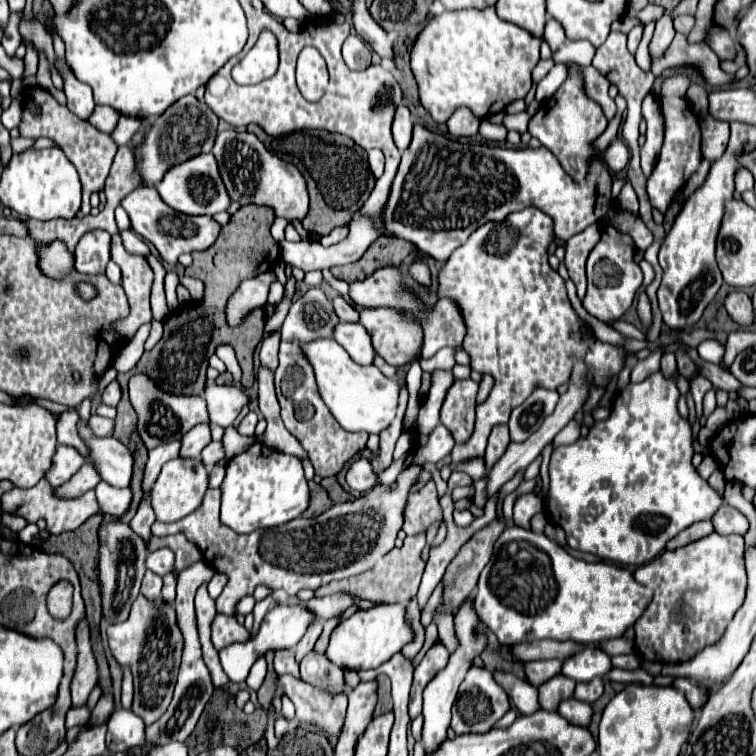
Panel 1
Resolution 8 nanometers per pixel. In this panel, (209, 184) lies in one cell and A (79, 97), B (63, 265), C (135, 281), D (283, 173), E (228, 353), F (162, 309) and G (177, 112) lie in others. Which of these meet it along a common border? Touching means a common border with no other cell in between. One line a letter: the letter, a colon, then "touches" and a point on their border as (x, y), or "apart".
A: apart
B: apart
C: apart
D: touches (221, 176)
E: apart
F: apart
G: touches (180, 164)

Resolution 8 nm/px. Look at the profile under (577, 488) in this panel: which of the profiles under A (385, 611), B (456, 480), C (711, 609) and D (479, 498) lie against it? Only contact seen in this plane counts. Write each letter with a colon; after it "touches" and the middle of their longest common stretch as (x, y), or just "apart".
A: apart
B: apart
C: touches (652, 560)
D: apart

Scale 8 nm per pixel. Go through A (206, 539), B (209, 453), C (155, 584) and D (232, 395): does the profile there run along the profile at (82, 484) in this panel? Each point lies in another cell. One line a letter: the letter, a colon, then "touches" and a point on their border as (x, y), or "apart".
A: apart
B: apart
C: apart
D: apart

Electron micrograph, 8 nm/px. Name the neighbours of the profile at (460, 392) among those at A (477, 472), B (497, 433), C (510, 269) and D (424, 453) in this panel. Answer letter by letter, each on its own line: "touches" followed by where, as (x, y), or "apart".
A: apart
B: apart
C: touches (467, 441)
D: touches (449, 431)

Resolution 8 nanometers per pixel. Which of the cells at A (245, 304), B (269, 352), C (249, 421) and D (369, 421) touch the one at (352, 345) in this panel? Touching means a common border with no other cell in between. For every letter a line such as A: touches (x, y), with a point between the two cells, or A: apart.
A: apart
B: apart
C: apart
D: touches (349, 354)

